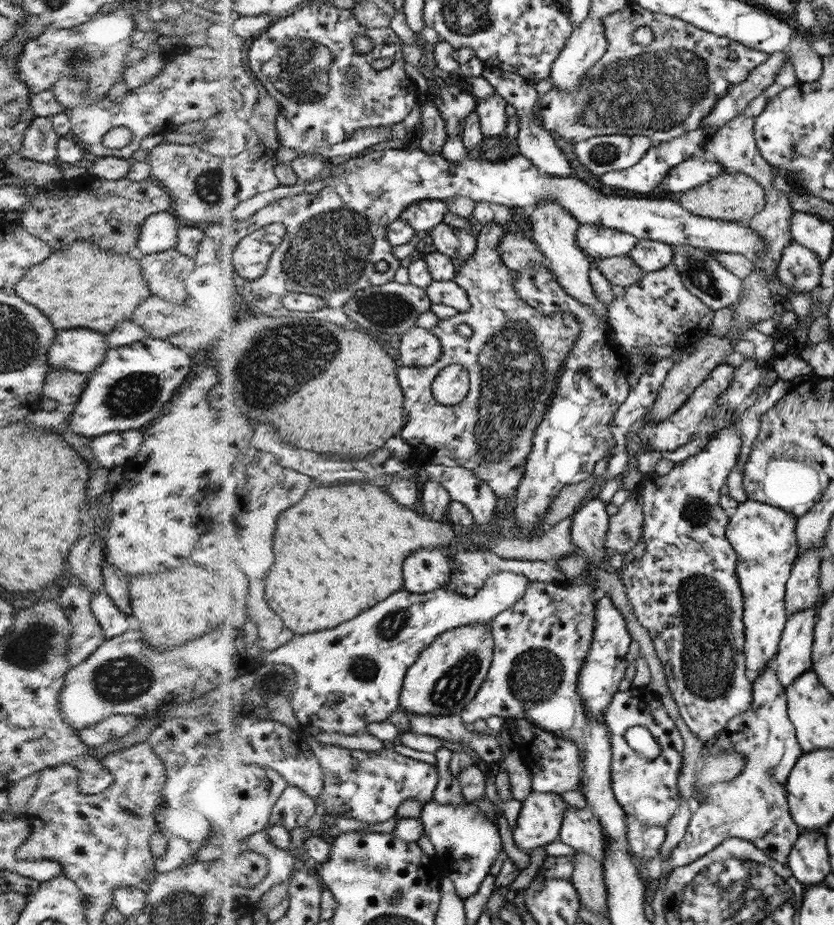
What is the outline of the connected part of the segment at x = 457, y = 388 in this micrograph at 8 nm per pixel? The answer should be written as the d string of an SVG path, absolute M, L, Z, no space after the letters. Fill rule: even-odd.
M450 365L438 375L433 391L441 404L460 404L470 394L470 371L464 365Z

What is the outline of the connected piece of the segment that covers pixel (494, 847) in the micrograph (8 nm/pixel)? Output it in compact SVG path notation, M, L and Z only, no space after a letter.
M432 801L421 813L429 837L437 848L437 857L456 883L459 895L465 900L478 892L480 882L488 876L490 866L502 852L502 838L492 820L488 820L475 802L455 807Z

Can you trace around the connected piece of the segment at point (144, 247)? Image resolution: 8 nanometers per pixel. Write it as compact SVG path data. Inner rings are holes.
M171 210L151 214L142 223L136 253L154 254L176 247L180 225Z

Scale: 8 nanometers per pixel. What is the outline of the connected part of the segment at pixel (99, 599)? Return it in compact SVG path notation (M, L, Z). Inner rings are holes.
M105 589L91 595L91 609L100 623L105 639L124 634L132 624L131 616L114 604Z

